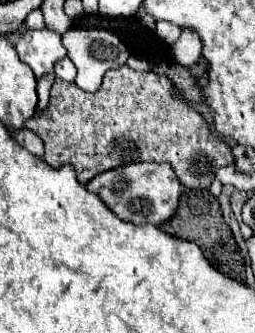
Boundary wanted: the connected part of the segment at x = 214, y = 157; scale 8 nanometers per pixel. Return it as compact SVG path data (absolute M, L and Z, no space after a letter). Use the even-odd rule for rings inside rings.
M126 64L118 70L110 70L104 76L100 90L94 94L80 90L74 82L56 78L46 110L36 112L26 120L24 126L44 140L44 160L54 168L72 164L82 184L106 170L126 166L130 162L168 162L182 186L210 188L212 180L216 178L216 170L234 162L232 148L210 130L206 120L196 110L192 110L186 100L172 96L172 82L166 76L158 76L150 70L136 72Z

